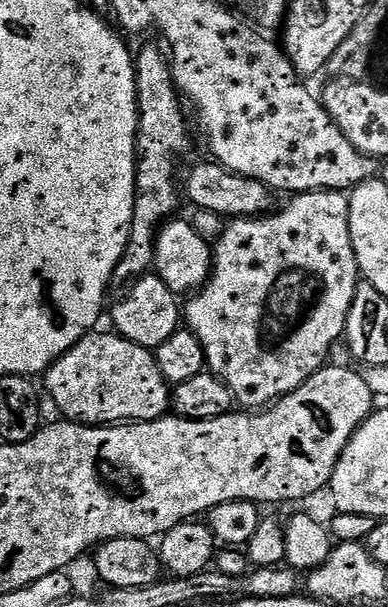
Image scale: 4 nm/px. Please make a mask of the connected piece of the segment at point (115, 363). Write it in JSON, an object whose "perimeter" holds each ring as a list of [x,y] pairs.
{"perimeter":[[[91,332],[81,338],[67,354],[57,358],[44,375],[46,390],[62,413],[59,415],[79,424],[129,424],[163,417],[172,406],[172,386],[158,367],[155,355],[147,347],[130,342],[117,332],[98,333]]]}

